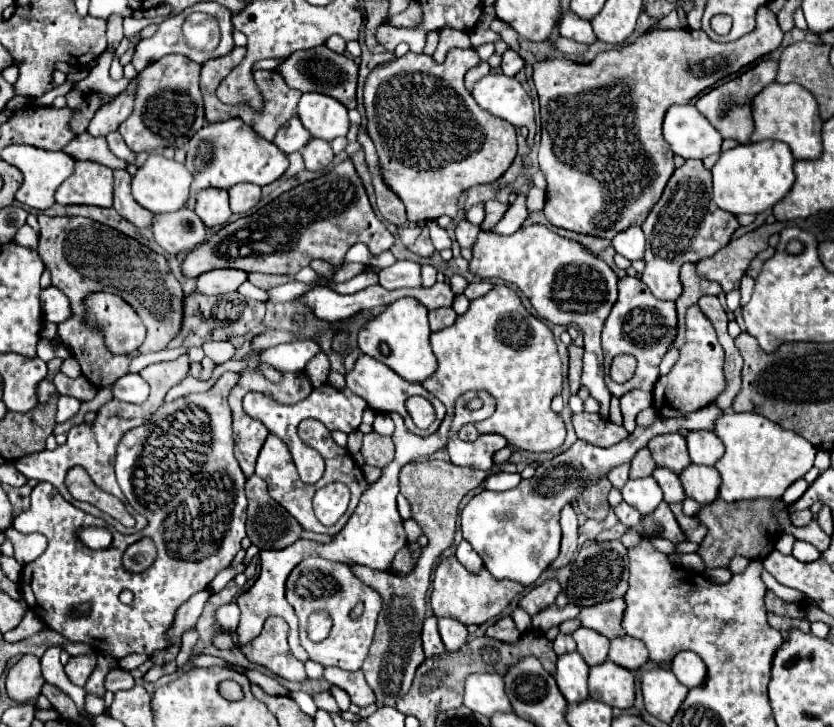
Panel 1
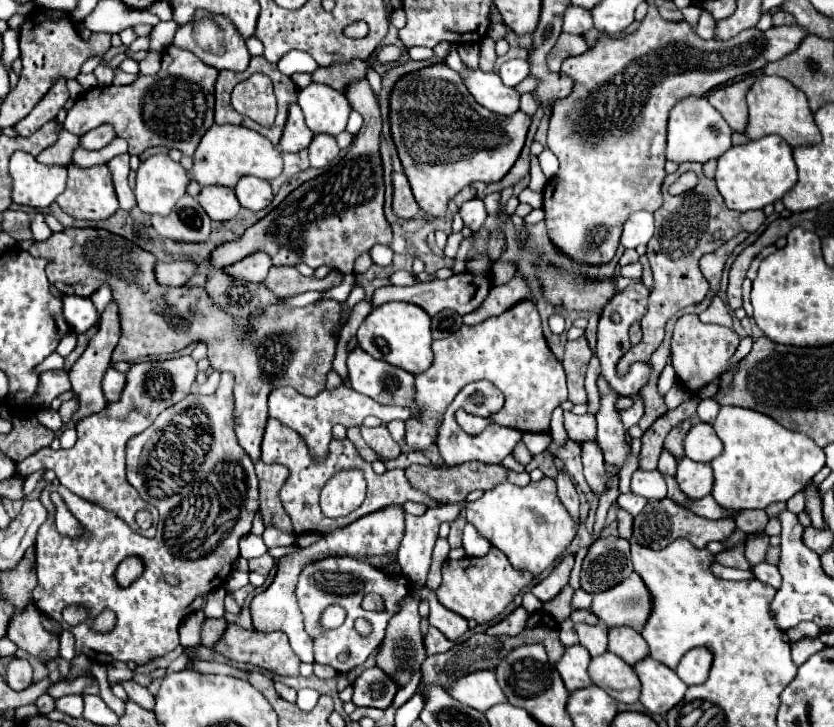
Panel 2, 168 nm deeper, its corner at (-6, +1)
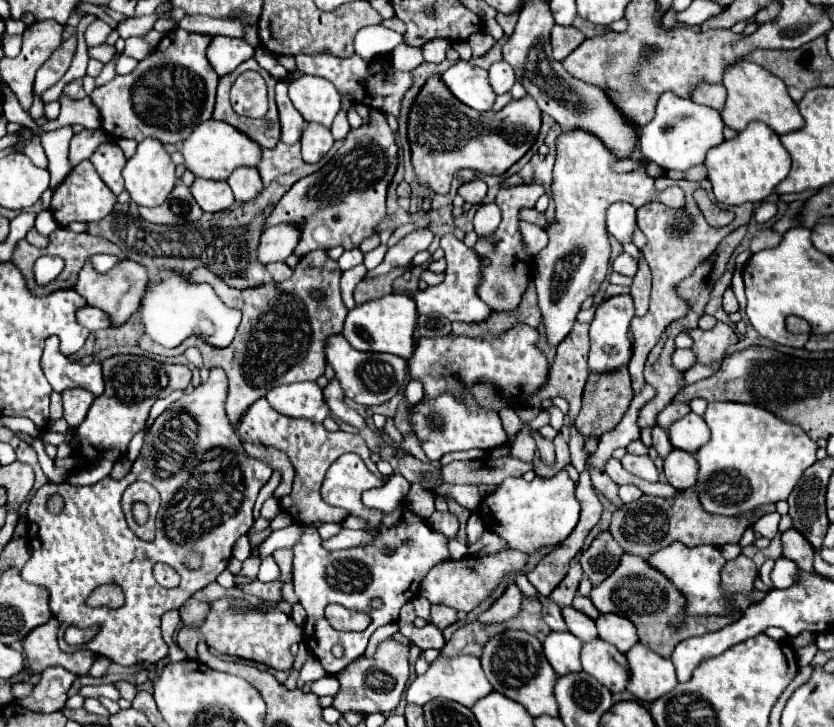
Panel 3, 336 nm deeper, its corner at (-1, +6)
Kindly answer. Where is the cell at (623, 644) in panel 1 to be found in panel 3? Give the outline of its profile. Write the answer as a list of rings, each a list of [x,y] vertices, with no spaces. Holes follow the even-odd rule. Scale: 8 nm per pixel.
[[[601,614],[597,620],[597,630],[599,630],[599,638],[617,646],[619,652],[627,652],[631,646],[635,646],[637,638],[637,630],[635,626],[619,616],[619,614]]]

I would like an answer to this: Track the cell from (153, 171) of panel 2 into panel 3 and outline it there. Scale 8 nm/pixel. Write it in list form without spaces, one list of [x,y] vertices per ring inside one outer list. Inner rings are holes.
[[[145,138],[143,142],[137,144],[137,152],[127,160],[123,168],[123,178],[125,190],[129,192],[131,200],[141,206],[161,206],[177,182],[175,164],[157,138]]]

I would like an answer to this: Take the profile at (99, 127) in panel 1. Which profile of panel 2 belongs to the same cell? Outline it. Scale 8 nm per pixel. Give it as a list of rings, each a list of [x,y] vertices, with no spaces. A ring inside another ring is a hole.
[[[104,123],[104,125],[88,131],[86,135],[82,135],[82,137],[80,137],[80,147],[84,147],[84,149],[102,149],[102,147],[106,147],[114,137],[116,137],[114,127],[110,127],[110,123]]]

